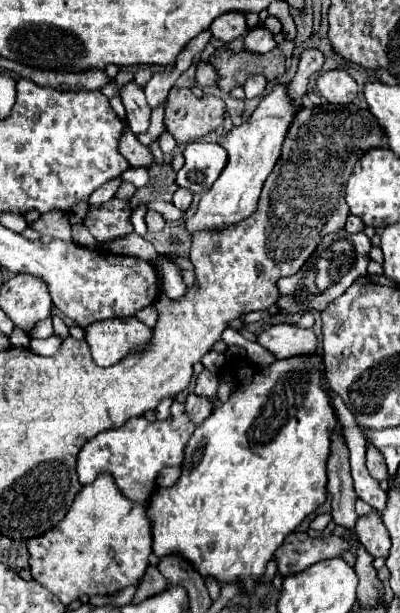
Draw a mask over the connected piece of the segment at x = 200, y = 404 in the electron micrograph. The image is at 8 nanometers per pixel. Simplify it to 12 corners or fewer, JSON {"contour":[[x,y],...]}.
{"contour":[[196,394],[186,398],[186,410],[196,424],[212,412],[206,398]]}

